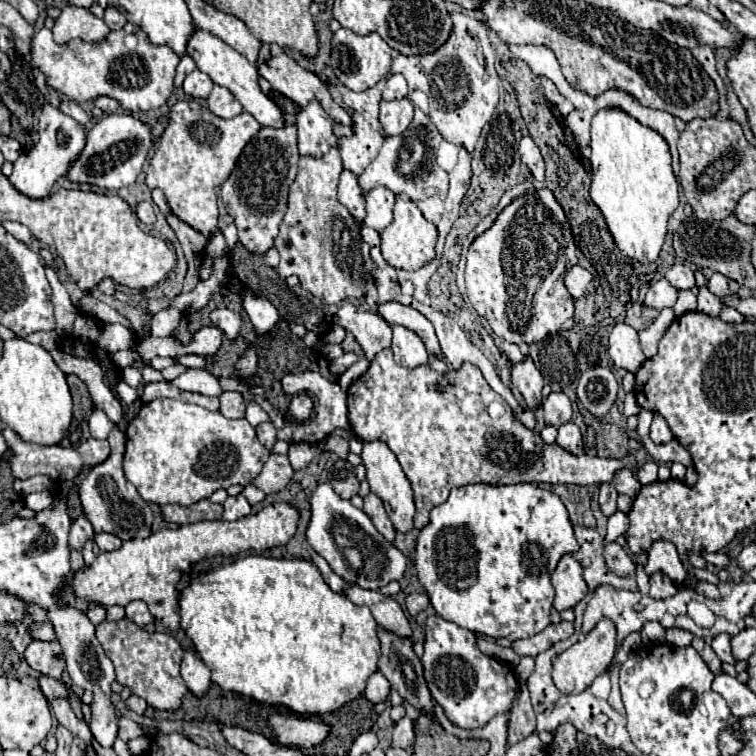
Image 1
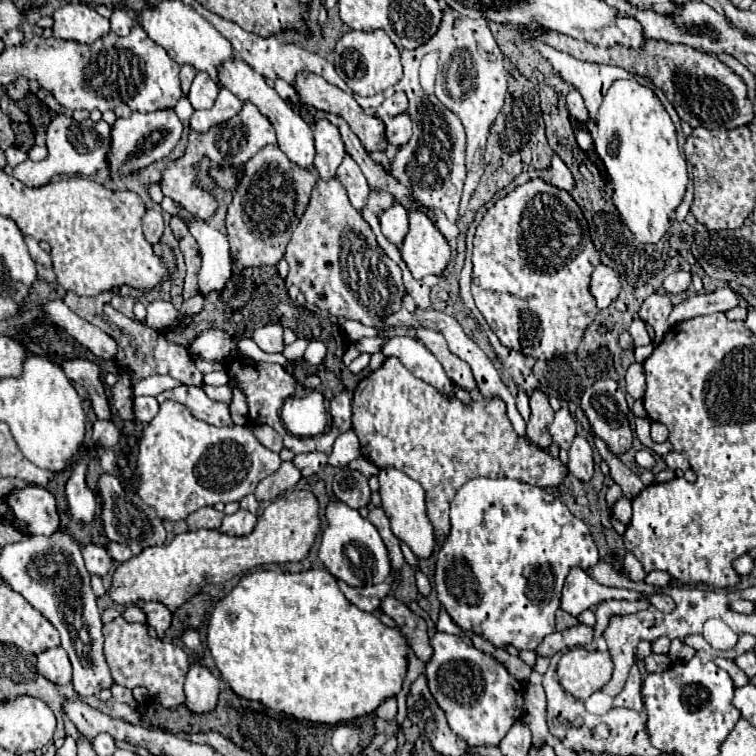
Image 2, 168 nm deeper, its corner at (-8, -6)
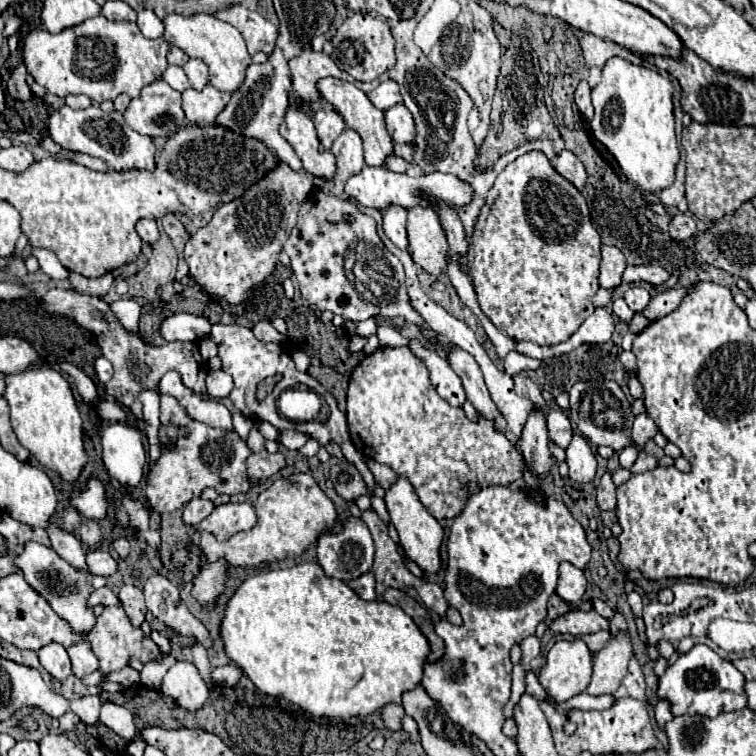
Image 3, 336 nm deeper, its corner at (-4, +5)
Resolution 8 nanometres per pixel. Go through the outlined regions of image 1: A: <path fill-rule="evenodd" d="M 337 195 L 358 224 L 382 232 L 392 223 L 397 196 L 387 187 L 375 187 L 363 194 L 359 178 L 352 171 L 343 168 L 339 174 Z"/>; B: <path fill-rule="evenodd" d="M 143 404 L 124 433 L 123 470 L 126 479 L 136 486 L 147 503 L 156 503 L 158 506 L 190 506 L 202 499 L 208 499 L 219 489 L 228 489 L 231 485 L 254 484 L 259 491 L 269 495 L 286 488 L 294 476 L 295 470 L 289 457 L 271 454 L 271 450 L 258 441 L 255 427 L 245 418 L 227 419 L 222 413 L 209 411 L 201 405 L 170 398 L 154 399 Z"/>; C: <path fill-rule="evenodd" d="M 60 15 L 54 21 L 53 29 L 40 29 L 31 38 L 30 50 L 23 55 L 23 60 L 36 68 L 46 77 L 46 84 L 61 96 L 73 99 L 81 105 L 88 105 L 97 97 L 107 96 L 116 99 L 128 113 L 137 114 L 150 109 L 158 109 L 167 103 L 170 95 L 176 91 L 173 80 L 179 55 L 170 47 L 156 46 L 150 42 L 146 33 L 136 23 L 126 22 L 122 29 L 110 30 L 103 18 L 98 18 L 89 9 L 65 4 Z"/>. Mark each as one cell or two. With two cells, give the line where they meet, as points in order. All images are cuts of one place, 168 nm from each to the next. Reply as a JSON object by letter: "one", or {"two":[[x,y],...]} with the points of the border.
{"A":{"two":[[364,194],[365,217],[362,222],[363,224]]},"B":{"two":[[270,453],[259,473],[251,481],[252,483]]},"C":{"two":[[51,29],[53,38],[61,43],[72,38],[87,41],[100,40],[111,30]]}}

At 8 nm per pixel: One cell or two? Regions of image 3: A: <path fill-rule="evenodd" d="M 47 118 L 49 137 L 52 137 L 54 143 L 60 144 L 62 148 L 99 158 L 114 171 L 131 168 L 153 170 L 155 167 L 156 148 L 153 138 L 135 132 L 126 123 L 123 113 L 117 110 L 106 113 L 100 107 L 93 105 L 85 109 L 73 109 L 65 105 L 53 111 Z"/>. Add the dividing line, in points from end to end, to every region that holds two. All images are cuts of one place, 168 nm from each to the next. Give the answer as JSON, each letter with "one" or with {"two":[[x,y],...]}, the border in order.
{"A":"one"}

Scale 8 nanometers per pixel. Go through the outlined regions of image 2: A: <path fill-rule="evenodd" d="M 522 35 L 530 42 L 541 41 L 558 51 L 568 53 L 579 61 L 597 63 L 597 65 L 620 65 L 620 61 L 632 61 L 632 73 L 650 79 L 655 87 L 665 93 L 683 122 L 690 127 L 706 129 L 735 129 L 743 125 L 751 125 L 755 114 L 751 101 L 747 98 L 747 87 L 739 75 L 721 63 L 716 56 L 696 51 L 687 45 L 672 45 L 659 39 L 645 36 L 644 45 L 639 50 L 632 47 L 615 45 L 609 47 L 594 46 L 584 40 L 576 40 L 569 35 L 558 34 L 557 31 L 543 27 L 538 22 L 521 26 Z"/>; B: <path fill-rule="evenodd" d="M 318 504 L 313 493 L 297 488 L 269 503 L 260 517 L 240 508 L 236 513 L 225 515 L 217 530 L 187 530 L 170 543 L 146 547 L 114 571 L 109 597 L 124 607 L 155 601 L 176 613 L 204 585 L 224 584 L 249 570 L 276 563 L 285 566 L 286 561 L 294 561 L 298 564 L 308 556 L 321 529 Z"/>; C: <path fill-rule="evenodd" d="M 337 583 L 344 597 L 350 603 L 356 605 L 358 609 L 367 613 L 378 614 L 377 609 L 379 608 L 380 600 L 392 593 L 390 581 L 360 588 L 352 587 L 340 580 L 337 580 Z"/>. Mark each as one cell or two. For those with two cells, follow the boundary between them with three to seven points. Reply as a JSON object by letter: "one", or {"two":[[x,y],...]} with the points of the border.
{"A":"one","B":{"two":[[257,516],[255,525],[247,534],[233,535],[217,530]]},"C":"one"}

